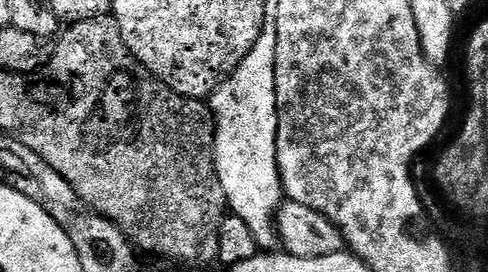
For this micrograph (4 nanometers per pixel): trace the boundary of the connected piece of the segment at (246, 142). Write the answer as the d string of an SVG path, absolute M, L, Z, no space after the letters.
M265 22L262 33L250 53L210 96L210 110L216 125L216 172L228 198L228 211L242 217L254 233L257 248L272 249L278 236L274 226L276 208L285 198L280 186L280 170L276 160L276 24Z

